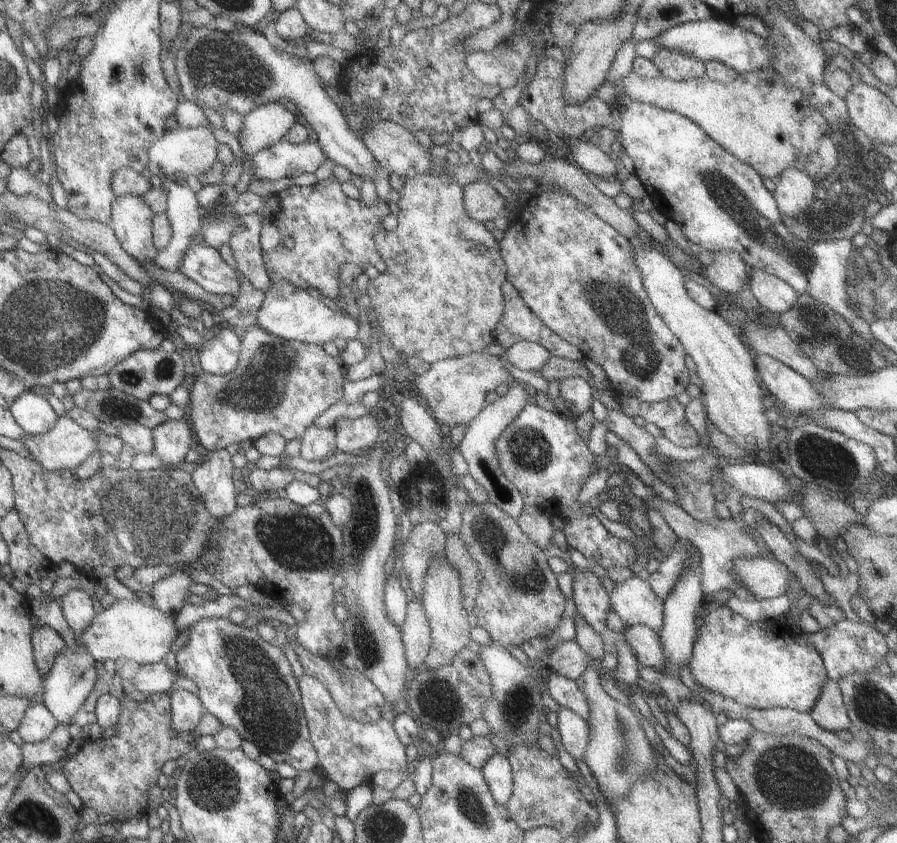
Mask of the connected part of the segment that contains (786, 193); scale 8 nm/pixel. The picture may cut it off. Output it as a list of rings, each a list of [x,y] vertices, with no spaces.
[[[787,168],[779,176],[775,176],[772,182],[774,187],[771,194],[778,212],[783,216],[801,216],[815,199],[814,181],[795,168]]]

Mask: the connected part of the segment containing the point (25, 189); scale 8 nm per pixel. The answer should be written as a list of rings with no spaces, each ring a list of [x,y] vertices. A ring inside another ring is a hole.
[[[11,168],[7,175],[6,194],[21,196],[33,194],[37,198],[41,198],[41,202],[49,204],[52,202],[48,185],[42,183],[37,177],[36,172],[30,168]]]

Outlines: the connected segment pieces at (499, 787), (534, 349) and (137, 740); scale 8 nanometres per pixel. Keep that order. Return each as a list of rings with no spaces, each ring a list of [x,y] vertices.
[[[494,752],[480,768],[495,804],[505,806],[511,794],[512,772],[505,756]]]
[[[517,341],[505,349],[503,358],[519,370],[539,370],[549,360],[550,354],[537,343]]]
[[[151,693],[146,695],[145,700],[143,702],[139,702],[133,700],[125,696],[119,699],[119,706],[120,706],[120,713],[117,719],[117,722],[114,724],[115,730],[114,735],[110,738],[95,738],[95,740],[84,740],[81,744],[79,750],[74,756],[71,756],[65,760],[65,764],[58,768],[58,771],[62,772],[63,776],[66,778],[69,786],[75,794],[77,794],[77,798],[81,800],[81,804],[83,806],[88,806],[95,814],[105,814],[109,816],[113,816],[119,820],[125,820],[126,818],[141,818],[145,816],[145,808],[148,807],[147,805],[147,797],[148,790],[156,785],[157,778],[159,774],[161,774],[161,766],[163,762],[167,760],[175,760],[179,756],[191,756],[195,754],[193,750],[195,750],[195,745],[199,737],[194,737],[191,732],[175,732],[175,730],[171,730],[169,728],[169,709],[170,709],[170,698],[168,697],[168,693]]]

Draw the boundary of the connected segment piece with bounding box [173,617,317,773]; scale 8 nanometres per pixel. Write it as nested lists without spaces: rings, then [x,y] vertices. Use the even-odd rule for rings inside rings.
[[[227,617],[199,619],[186,626],[187,640],[174,652],[176,668],[179,674],[186,676],[195,684],[195,695],[201,700],[204,712],[215,716],[224,728],[235,730],[241,740],[253,742],[261,754],[267,754],[276,762],[287,762],[296,772],[315,769],[317,756],[311,742],[302,711],[297,680],[283,651],[269,641],[262,640],[255,627],[233,624]]]

